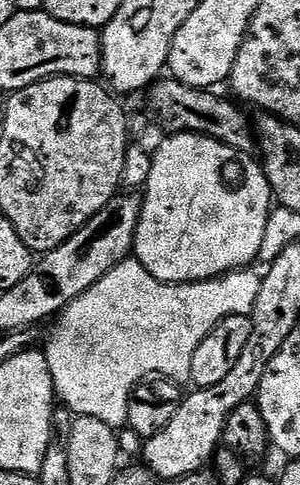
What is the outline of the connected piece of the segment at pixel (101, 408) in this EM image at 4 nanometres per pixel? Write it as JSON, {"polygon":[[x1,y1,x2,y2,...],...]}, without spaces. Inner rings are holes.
{"polygon":[[122,259,54,320,55,328,45,346,45,354,58,402,72,416,97,417,97,421,105,421,110,427,126,428,127,410,135,386,152,377,190,380,197,345,201,345,225,317,250,315,257,305,257,293,261,293,261,275,255,269,228,271,218,279,207,279,204,283,162,283,138,259]]}

